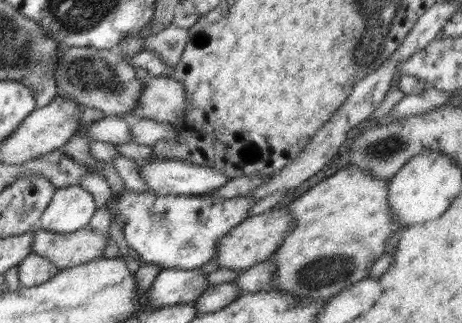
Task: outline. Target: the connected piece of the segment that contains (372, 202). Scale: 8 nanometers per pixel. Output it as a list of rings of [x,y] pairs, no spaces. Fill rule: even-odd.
[[[347,165],[289,203],[295,225],[270,259],[277,269],[273,290],[326,302],[341,289],[369,277],[368,268],[386,254],[386,241],[398,231],[387,201],[389,180],[380,180],[356,165]]]

